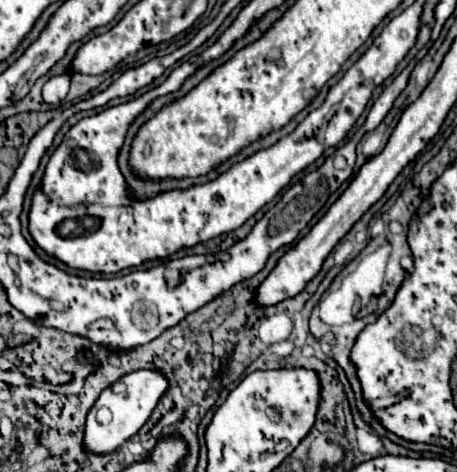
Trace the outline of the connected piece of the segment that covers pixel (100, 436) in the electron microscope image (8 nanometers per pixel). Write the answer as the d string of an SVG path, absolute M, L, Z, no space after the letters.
M134 370L130 374L124 374L120 380L116 380L112 386L108 386L92 410L88 412L86 428L84 428L84 444L86 450L108 454L122 446L128 438L132 438L150 418L154 408L158 406L160 398L168 390L168 378L162 370Z

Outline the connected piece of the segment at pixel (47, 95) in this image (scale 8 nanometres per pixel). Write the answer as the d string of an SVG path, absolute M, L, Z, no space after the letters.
M54 76L42 88L42 98L46 104L58 106L68 94L68 76Z

